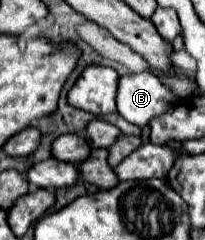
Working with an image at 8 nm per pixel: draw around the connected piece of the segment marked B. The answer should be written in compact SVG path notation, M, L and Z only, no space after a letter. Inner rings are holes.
M132 73L118 81L118 113L138 127L146 127L150 119L170 111L176 101L178 97L156 73Z

